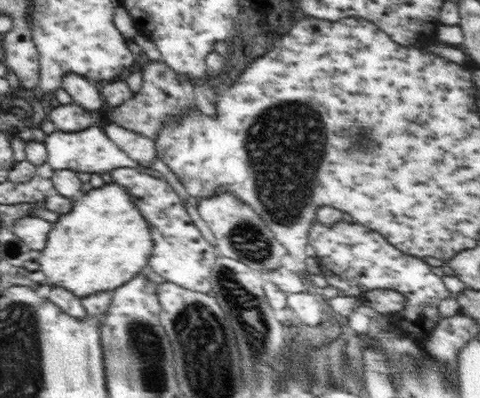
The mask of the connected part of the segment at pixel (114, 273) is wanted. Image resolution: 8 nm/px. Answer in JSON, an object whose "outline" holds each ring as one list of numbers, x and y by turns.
{"outline":[[110,182,74,198,72,210,68,214,60,215,53,224,45,247,39,251,35,262,39,265,38,272,46,276,46,284,60,286,82,300,84,296,90,296,96,292,113,291,134,278,142,268,147,266,153,246,149,224,133,203,132,194,119,184]]}

